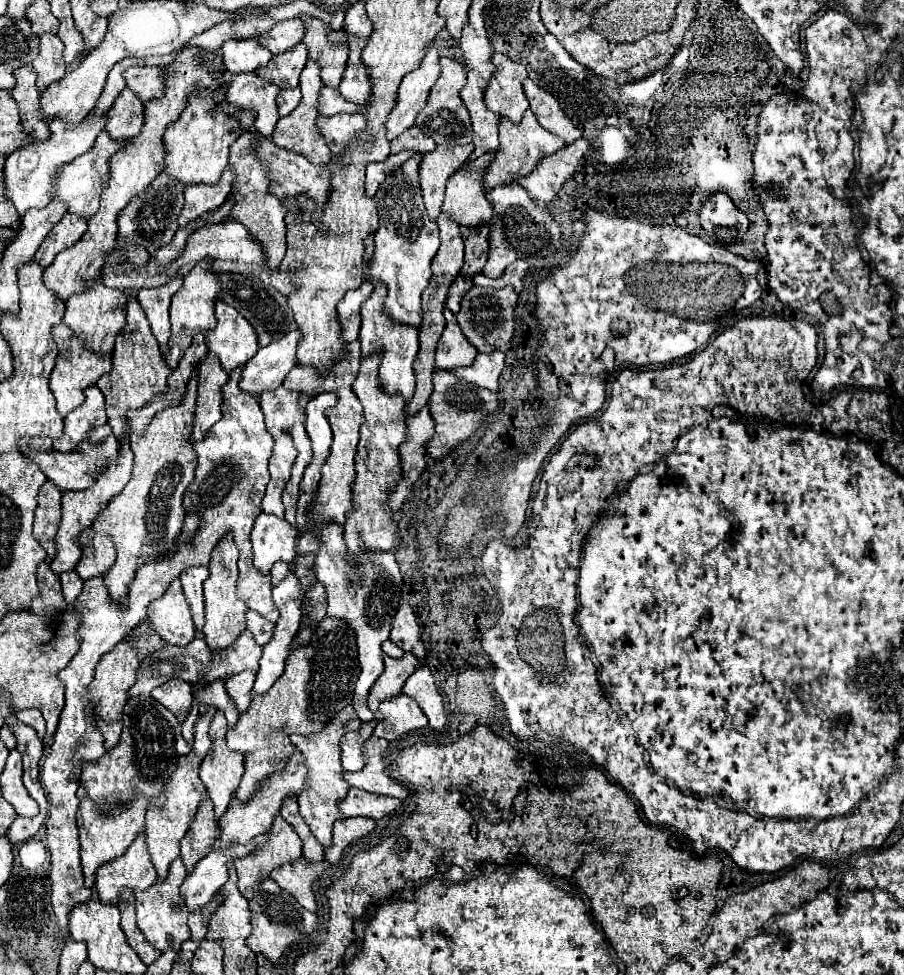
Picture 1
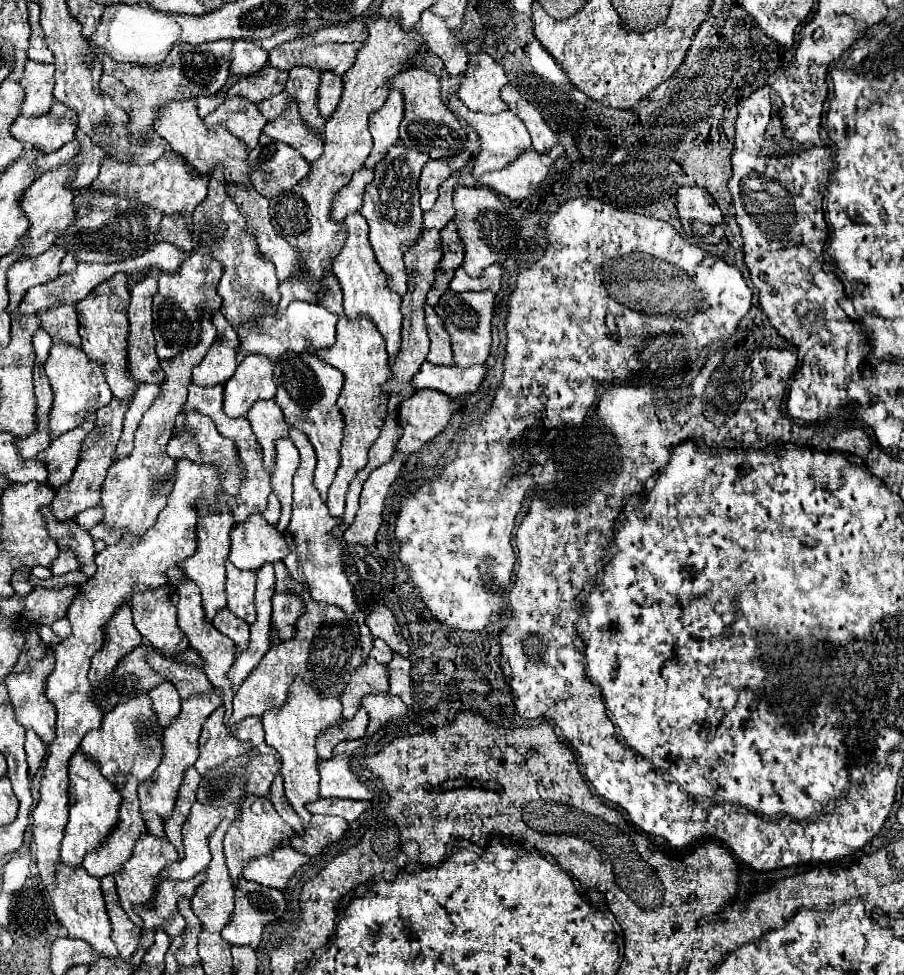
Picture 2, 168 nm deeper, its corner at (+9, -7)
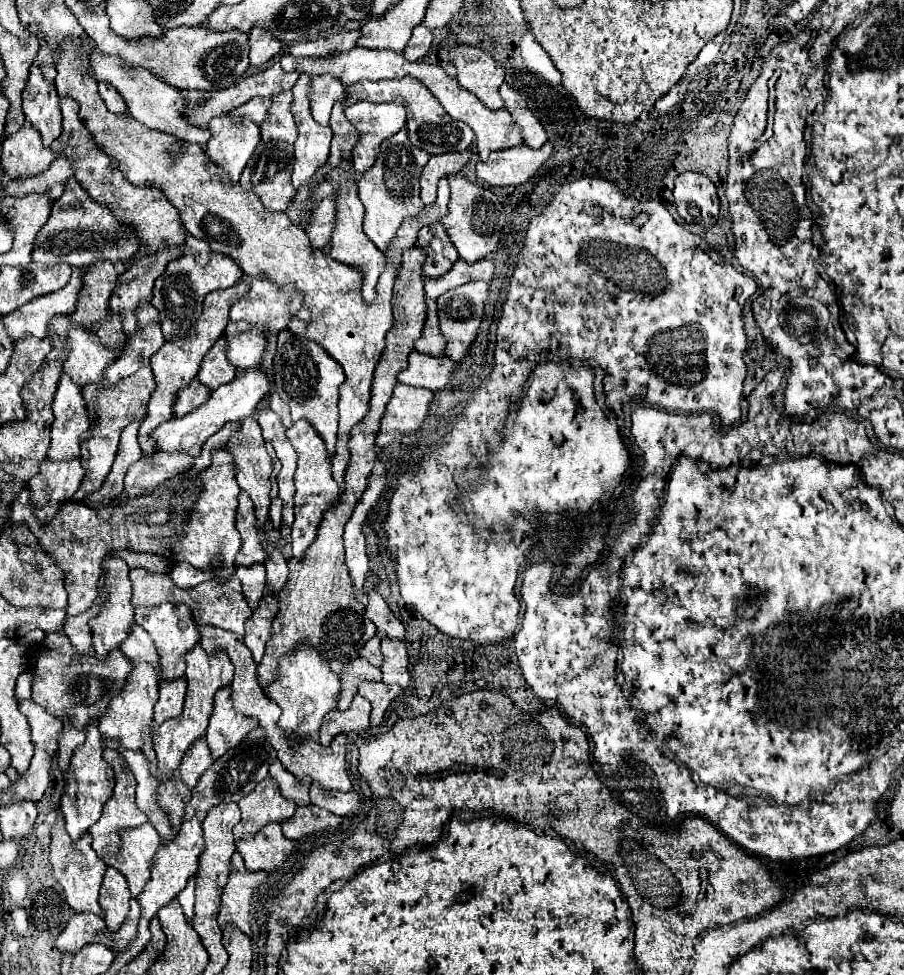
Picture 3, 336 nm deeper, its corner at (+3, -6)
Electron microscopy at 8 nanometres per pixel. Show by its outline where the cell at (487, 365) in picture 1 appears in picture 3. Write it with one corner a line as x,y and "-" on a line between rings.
418,351
408,355
408,367
400,373
398,381
412,387
426,387
430,391
448,389
454,373
460,369
450,357
430,357

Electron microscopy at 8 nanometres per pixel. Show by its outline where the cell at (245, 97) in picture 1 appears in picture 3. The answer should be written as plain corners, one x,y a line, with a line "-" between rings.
224,113
214,117
208,129
212,137
204,149
206,157
226,169
232,183
238,183
248,159
260,143
260,127
244,115

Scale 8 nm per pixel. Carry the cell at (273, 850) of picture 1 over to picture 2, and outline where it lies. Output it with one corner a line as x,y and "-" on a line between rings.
248,796
244,802
240,802
240,822
236,822
236,826
230,826
224,836
224,856
232,882
238,884
238,876
242,874
242,868
248,860
260,854
270,854
282,840
290,840
290,834
292,828
284,824
280,814
276,814
270,798

